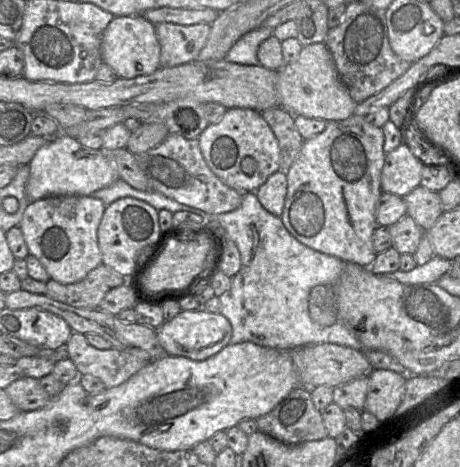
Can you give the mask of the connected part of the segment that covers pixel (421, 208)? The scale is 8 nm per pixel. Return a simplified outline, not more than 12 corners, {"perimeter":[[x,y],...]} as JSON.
{"perimeter":[[416,187],[403,198],[407,215],[431,229],[444,212],[439,192]]}

